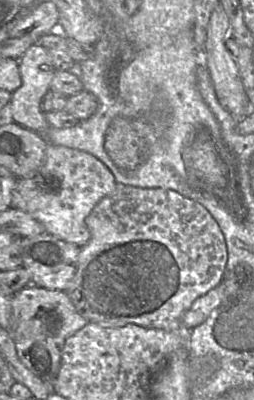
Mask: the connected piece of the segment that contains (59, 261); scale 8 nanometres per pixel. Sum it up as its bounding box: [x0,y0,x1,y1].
[22,233,79,291]

